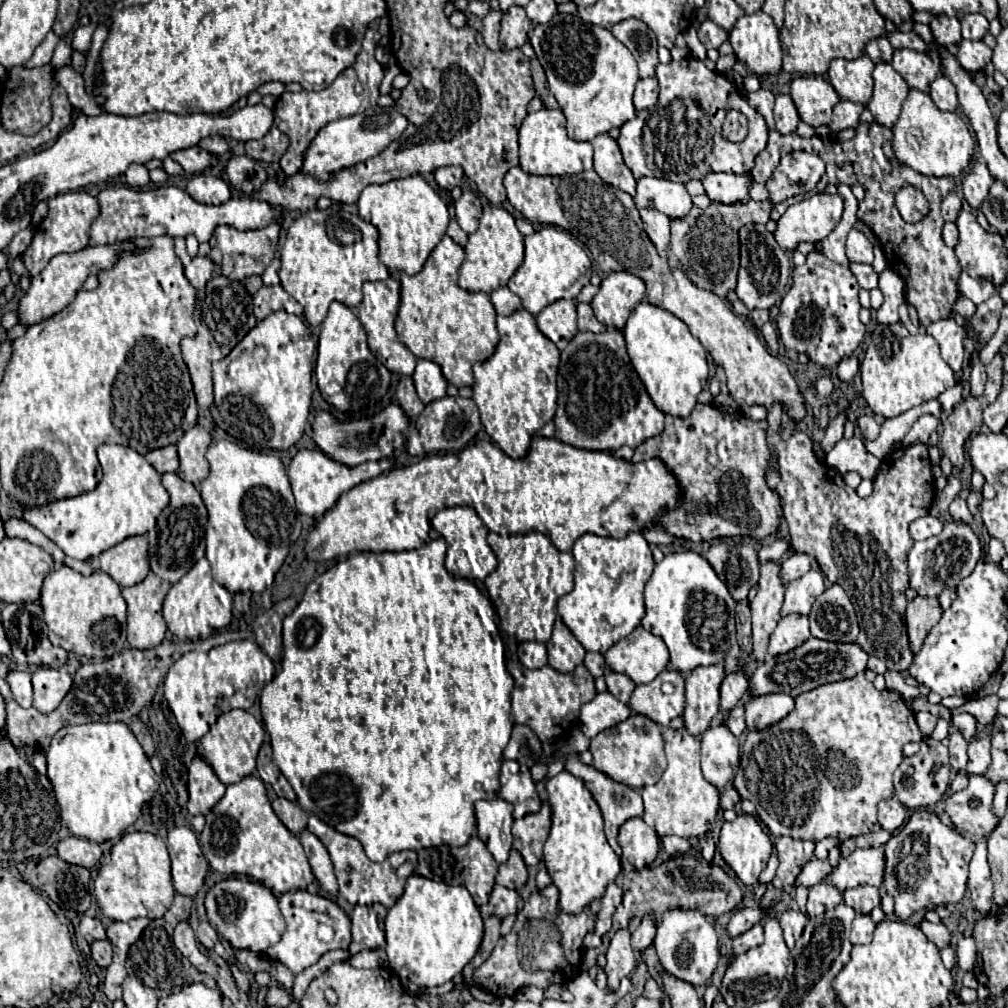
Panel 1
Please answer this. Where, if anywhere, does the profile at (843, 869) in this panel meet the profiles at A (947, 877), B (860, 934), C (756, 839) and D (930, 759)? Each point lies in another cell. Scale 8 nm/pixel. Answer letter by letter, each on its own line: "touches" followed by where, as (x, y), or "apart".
A: touches (884, 867)
B: apart
C: apart
D: apart

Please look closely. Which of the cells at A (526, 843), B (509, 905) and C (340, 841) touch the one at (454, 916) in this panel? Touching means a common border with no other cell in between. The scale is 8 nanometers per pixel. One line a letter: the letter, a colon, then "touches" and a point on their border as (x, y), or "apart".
A: apart
B: touches (480, 913)
C: touches (402, 891)

